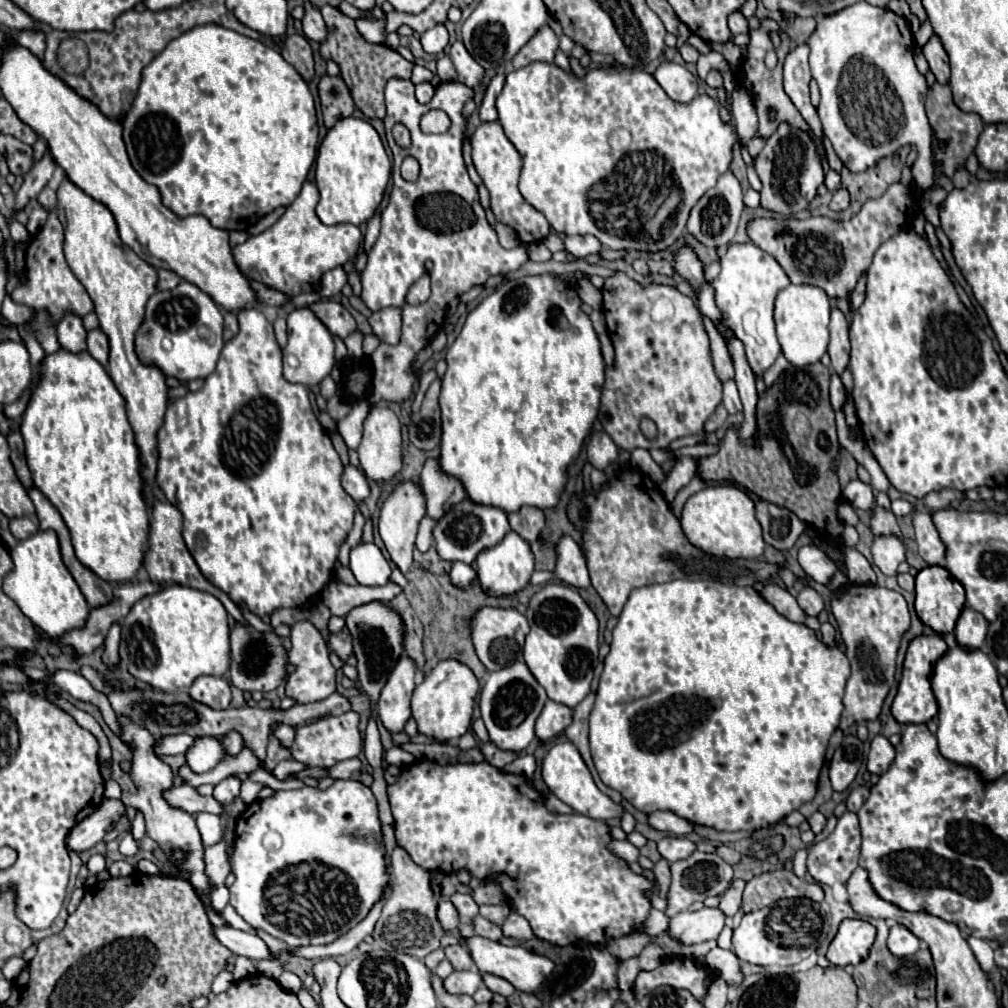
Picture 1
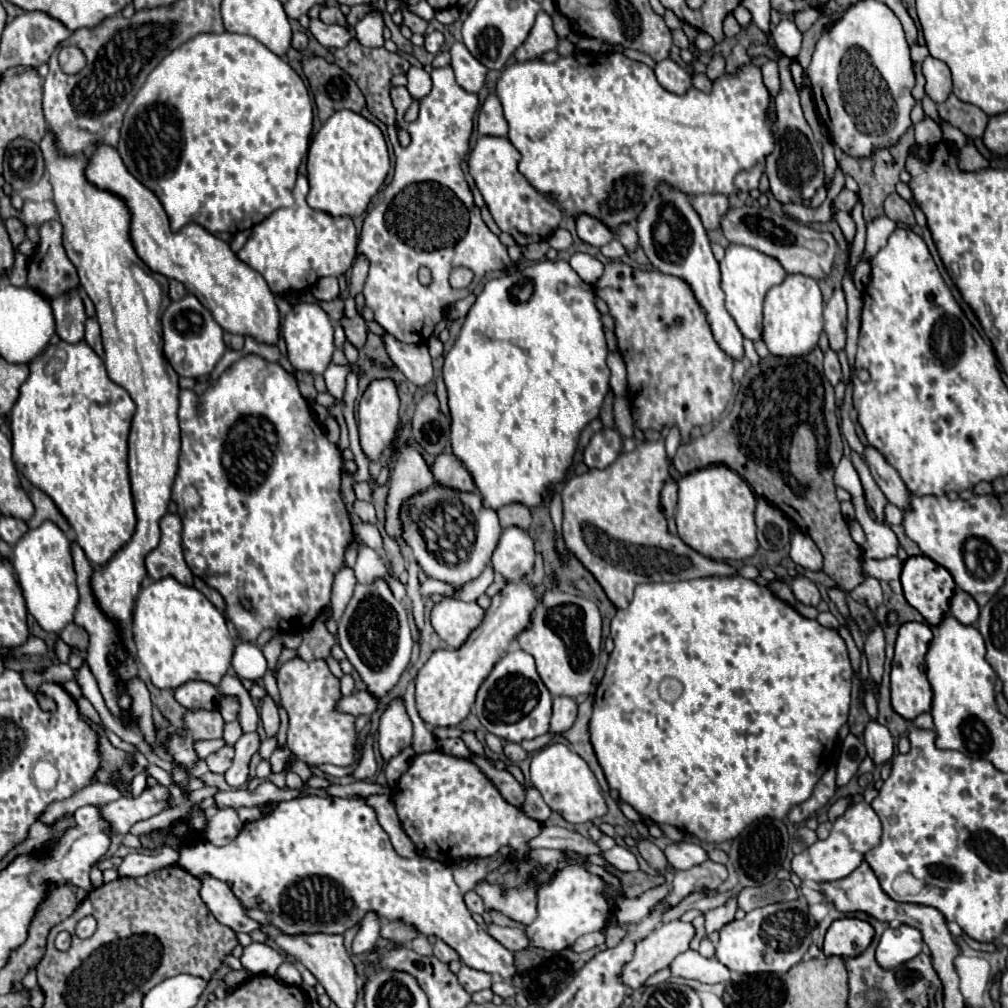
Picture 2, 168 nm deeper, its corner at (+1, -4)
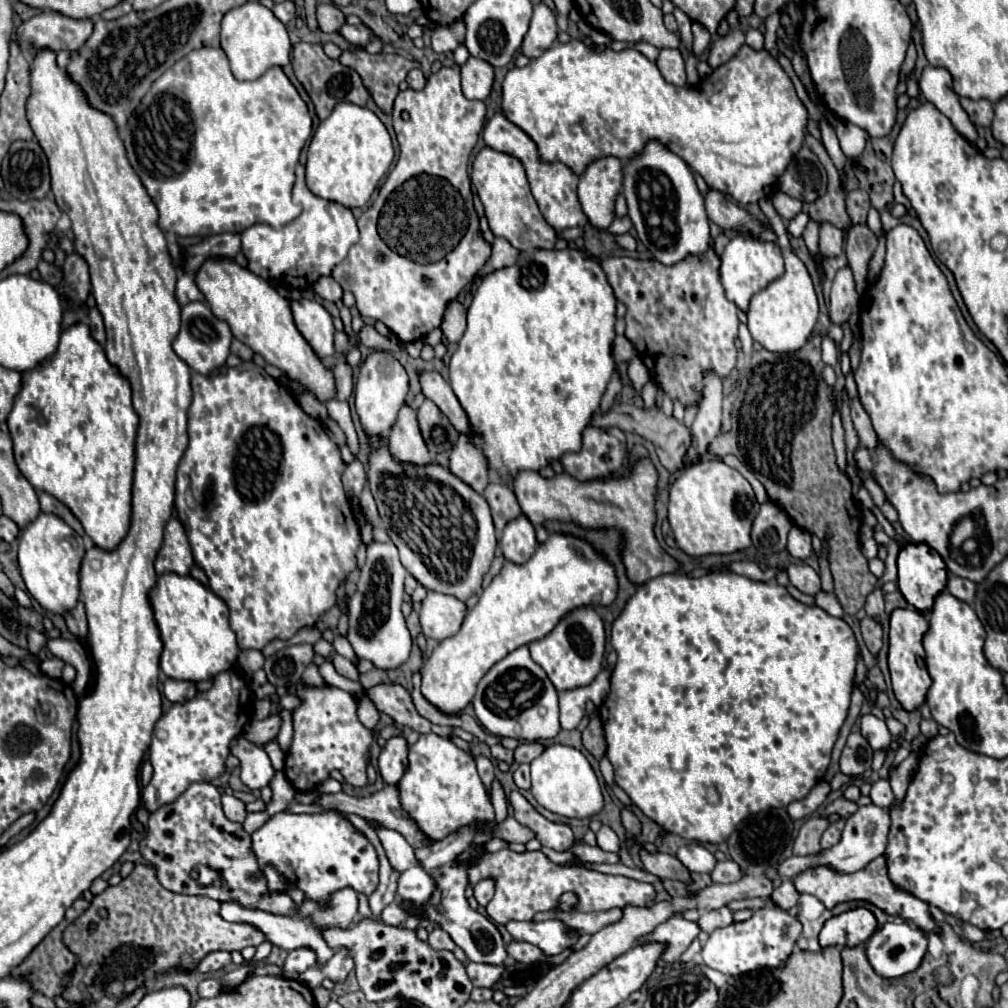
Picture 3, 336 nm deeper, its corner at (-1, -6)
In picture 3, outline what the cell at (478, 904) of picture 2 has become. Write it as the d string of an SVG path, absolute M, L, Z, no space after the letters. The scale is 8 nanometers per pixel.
M481 880L479 884L473 886L473 890L475 890L475 900L479 902L479 906L487 906L489 900L493 898L495 886L493 886L493 880Z

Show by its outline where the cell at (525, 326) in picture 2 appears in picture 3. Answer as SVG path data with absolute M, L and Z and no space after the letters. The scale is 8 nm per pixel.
M573 248L521 252L519 260L513 266L487 274L483 282L475 288L475 296L467 312L467 330L459 340L457 350L449 362L449 384L461 408L467 412L469 428L471 428L469 442L483 452L489 470L495 470L505 484L511 486L511 476L515 476L515 472L525 472L525 470L539 472L541 468L549 466L553 460L559 460L565 452L579 452L579 440L583 440L583 430L589 426L591 416L597 412L601 396L615 370L615 362L611 354L611 344L615 338L613 326L615 326L615 296L605 280L599 262L583 258L583 254Z

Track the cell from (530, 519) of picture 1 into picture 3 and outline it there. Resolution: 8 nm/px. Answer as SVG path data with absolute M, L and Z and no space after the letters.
M491 482L485 488L483 496L491 508L491 514L495 516L493 520L495 520L497 534L501 534L507 522L521 516L521 508L519 508L519 502L515 500L515 492L511 492L511 486L501 482Z

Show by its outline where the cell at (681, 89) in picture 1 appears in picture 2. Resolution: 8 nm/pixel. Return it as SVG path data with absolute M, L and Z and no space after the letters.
M671 58L657 62L655 76L657 76L659 84L673 94L685 94L685 90L691 88L689 72L685 68L681 68L677 62L673 62Z

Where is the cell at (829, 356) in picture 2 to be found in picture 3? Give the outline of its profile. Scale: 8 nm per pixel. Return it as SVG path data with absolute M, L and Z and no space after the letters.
M825 338L821 348L823 348L823 362L829 366L835 366L839 362L839 350L837 350L835 342L831 338Z

